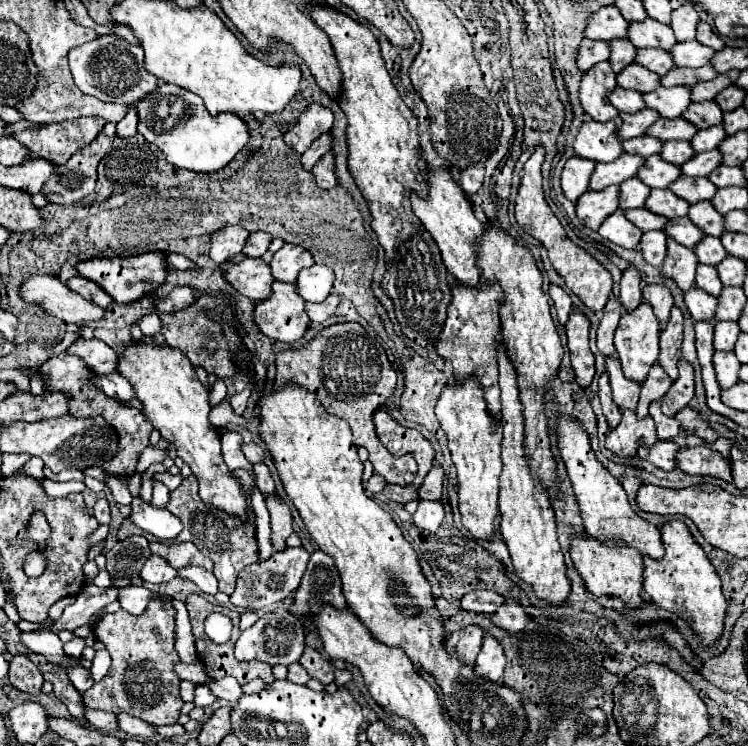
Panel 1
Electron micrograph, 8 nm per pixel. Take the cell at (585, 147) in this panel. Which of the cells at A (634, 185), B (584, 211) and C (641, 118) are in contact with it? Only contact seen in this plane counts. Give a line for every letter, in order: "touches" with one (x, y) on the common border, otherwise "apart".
A: apart
B: apart
C: touches (618, 128)

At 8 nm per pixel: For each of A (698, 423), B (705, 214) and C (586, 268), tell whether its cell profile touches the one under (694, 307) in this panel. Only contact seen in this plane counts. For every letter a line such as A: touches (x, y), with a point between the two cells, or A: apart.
A: apart
B: apart
C: apart

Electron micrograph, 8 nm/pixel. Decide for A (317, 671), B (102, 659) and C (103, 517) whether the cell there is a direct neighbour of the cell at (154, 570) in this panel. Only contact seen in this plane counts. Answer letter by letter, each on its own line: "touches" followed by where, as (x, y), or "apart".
A: apart
B: apart
C: apart

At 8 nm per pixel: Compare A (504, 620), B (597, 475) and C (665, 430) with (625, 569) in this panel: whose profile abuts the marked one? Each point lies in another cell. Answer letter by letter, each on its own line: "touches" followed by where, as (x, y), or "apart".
A: apart
B: touches (615, 543)
C: apart

